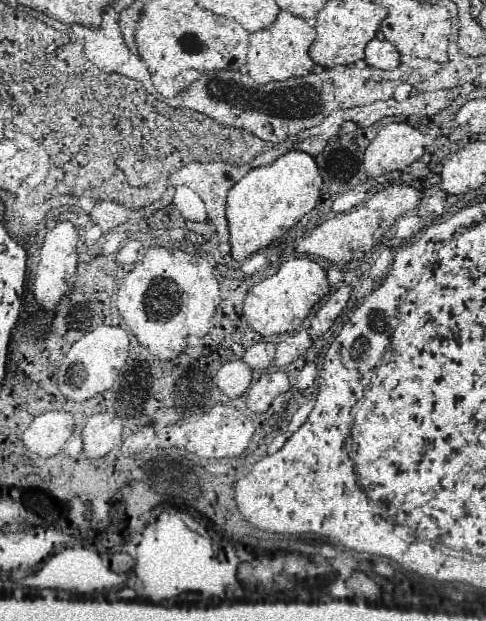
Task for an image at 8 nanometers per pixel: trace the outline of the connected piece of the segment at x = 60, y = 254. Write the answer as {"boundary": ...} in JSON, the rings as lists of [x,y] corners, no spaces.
{"boundary":[[[60,221],[54,225],[44,243],[40,247],[40,261],[34,273],[34,297],[44,307],[54,307],[66,291],[70,291],[76,283],[76,267],[78,267],[78,229],[70,221]]]}

